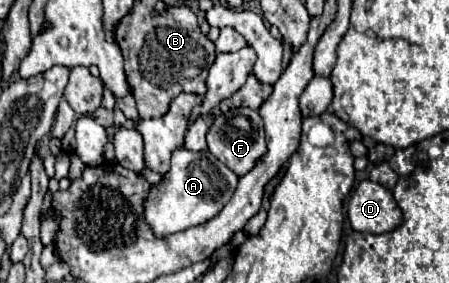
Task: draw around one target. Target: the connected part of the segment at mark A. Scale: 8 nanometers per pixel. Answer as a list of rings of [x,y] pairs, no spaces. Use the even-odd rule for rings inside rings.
[[[177,148],[171,156],[171,168],[163,174],[163,180],[145,194],[143,214],[157,238],[167,238],[175,232],[199,226],[215,218],[223,206],[231,200],[237,188],[237,176],[221,164],[211,152],[191,152]]]

